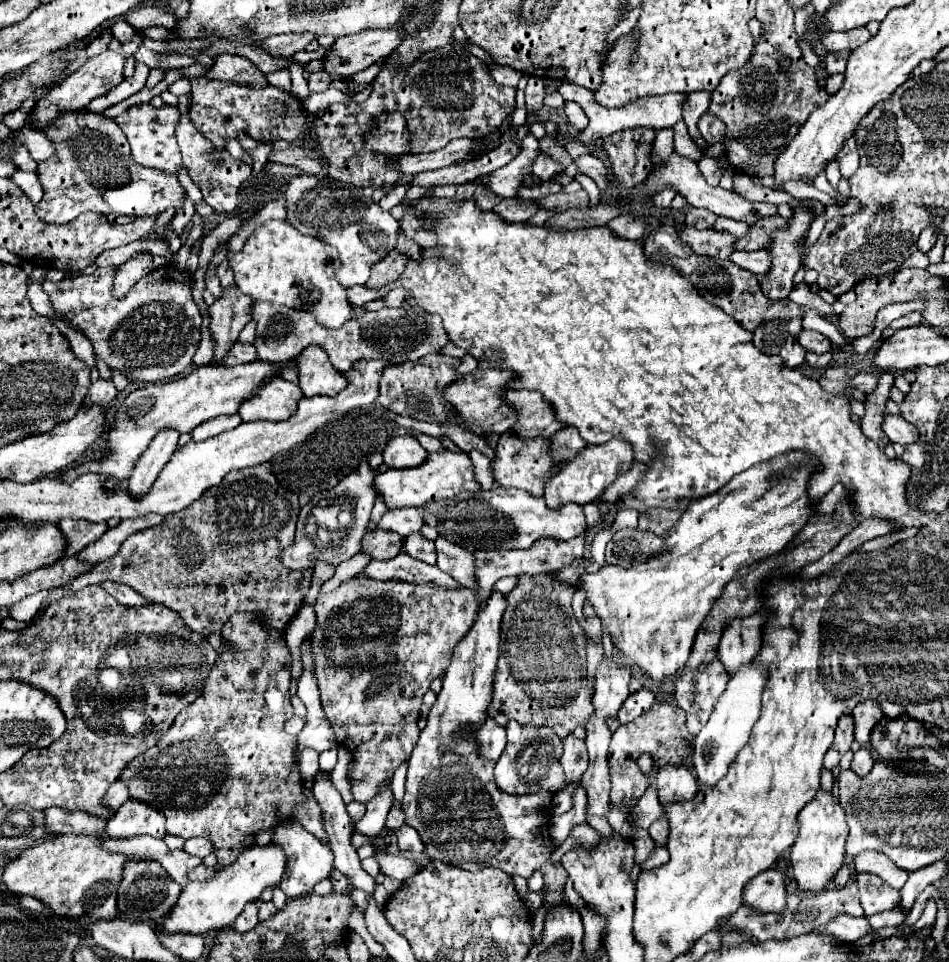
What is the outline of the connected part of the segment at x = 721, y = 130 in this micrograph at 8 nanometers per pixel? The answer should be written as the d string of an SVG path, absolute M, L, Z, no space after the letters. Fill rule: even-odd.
M704 114L698 122L698 130L700 130L700 136L708 142L708 144L716 144L716 142L722 142L724 136L726 136L726 128L722 124L722 120L710 116L710 114Z

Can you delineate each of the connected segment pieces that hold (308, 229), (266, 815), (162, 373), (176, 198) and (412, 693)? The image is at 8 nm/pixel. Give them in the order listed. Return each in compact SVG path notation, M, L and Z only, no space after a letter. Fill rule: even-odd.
M324 172L300 174L288 180L284 200L288 224L292 224L298 232L312 234L338 250L342 262L338 268L338 282L344 288L366 284L372 264L382 260L396 244L400 226L390 212L384 212L378 202L372 200L372 188L344 184Z
M236 612L224 626L222 626L222 638L226 642L232 642L234 646L238 646L238 652L236 654L230 654L230 652L222 652L220 658L216 660L216 664L212 666L212 672L204 684L204 690L202 694L188 706L184 708L174 726L162 736L160 744L156 744L154 748L150 748L146 754L138 756L134 762L130 762L128 768L124 768L122 772L122 782L128 784L128 790L130 790L130 798L132 800L142 800L142 802L148 802L150 806L158 808L166 820L168 820L168 834L176 834L176 836L182 836L182 838L194 838L194 836L204 836L208 838L212 844L214 844L214 854L218 858L218 866L226 866L226 864L232 864L238 854L246 848L244 846L244 840L246 838L252 838L256 836L258 832L266 830L266 828L272 828L284 820L288 820L292 816L292 810L296 804L304 802L306 796L302 796L302 784L300 784L300 772L298 772L298 762L296 762L296 754L294 754L294 744L296 744L296 738L290 736L286 730L284 730L284 722L290 720L290 716L294 714L292 712L292 704L290 704L290 694L288 694L288 686L290 686L290 652L286 648L286 642L284 642L284 634L270 628L268 624L264 624L264 614L262 612Z
M172 264L158 268L140 278L124 298L116 298L112 294L114 274L116 268L98 268L88 276L64 278L62 282L56 284L44 280L42 288L50 296L54 310L62 314L68 322L76 324L88 336L98 358L102 358L110 368L124 372L130 378L130 382L146 384L182 374L192 364L192 356L200 342L200 324L202 324L198 306L192 300L192 280L188 272L182 272Z
M72 110L60 114L54 122L40 130L56 148L54 156L42 160L38 166L44 198L36 204L36 214L42 220L50 224L66 224L82 212L158 216L170 206L180 208L184 188L176 176L136 164L130 156L128 140L118 128L116 118L88 110Z
M586 532L570 538L570 540L554 540L542 538L532 544L528 550L482 550L474 552L475 575L480 590L474 594L468 588L446 590L436 584L414 586L408 582L388 580L376 582L368 578L350 578L342 582L336 590L328 594L318 594L314 602L316 612L316 628L308 636L312 642L312 660L314 660L314 676L322 694L322 708L326 720L334 728L336 742L350 750L356 766L350 770L350 784L354 800L368 802L372 800L384 786L392 784L394 772L400 764L408 762L412 748L418 742L420 728L418 716L422 706L422 696L430 690L434 678L442 676L450 666L452 650L474 624L478 602L486 600L493 592L494 584L504 576L520 576L520 574L538 574L552 572L572 564L572 560L584 554Z

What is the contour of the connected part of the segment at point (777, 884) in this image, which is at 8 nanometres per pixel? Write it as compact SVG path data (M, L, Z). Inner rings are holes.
M766 870L746 884L744 904L758 912L782 912L786 908L786 884L778 870Z

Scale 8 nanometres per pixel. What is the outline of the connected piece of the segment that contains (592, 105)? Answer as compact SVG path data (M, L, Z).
M562 82L560 94L564 96L564 100L572 100L572 102L584 106L584 112L588 114L588 120L590 120L588 126L582 132L578 132L576 136L568 138L568 140L582 142L582 144L590 144L594 140L612 136L620 130L638 128L638 126L648 126L648 128L654 128L654 130L672 128L682 118L682 102L686 100L686 94L662 94L662 96L642 96L642 98L638 98L638 100L626 104L626 106L620 106L620 108L606 108L606 106L596 102L592 90L582 88L578 84L570 84L570 82Z

